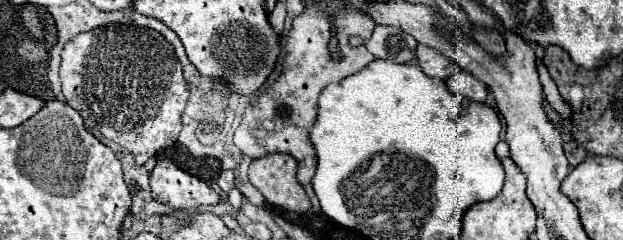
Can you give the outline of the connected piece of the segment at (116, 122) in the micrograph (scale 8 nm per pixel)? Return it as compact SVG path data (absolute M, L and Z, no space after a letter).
M107 25L69 39L61 51L59 77L67 103L79 111L87 129L97 129L107 139L129 149L137 165L145 165L161 149L177 143L183 129L181 115L189 101L189 85L183 79L181 63L173 53L173 45L153 29L137 25Z

